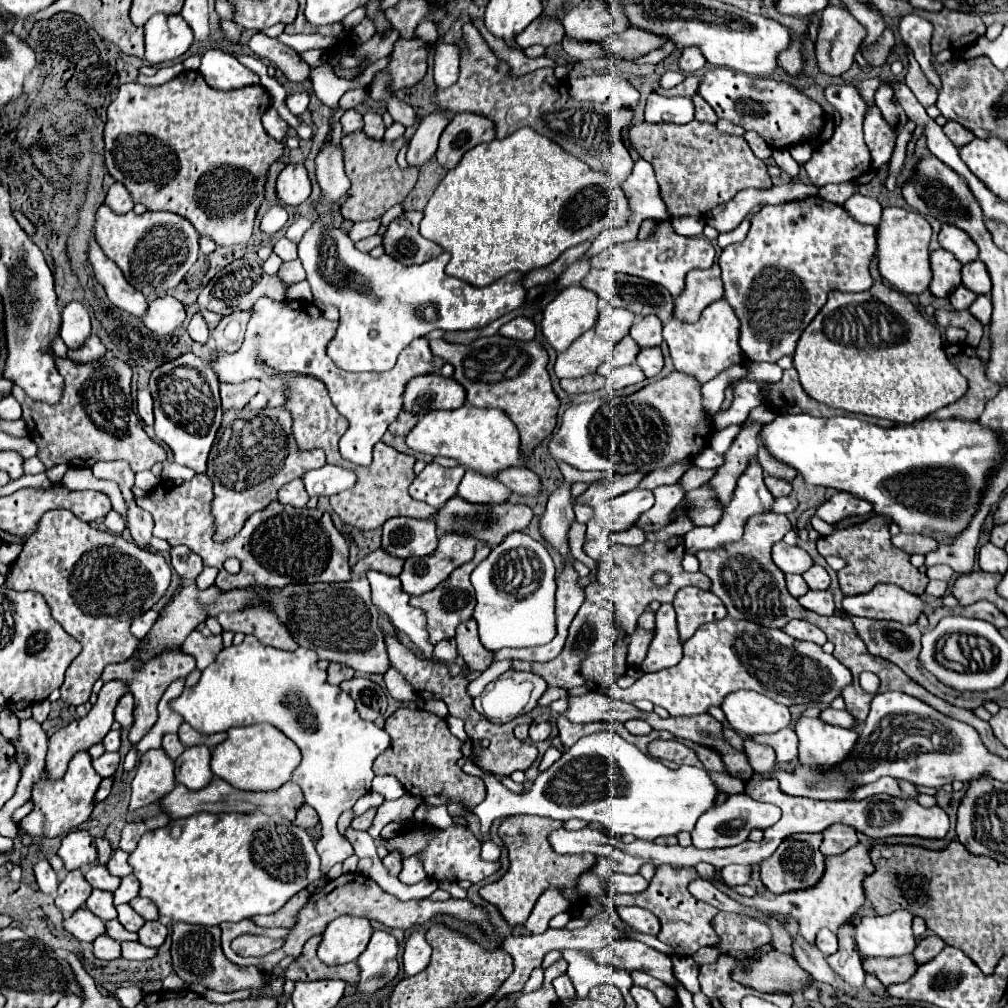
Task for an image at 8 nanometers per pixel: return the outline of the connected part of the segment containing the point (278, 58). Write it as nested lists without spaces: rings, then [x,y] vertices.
[[[256,33],[250,39],[248,47],[254,51],[254,55],[274,63],[284,73],[284,77],[288,81],[302,83],[302,81],[310,79],[310,67],[308,67],[308,63],[304,63],[300,59],[300,55],[292,47],[288,47],[288,45],[272,39],[272,37],[266,37],[262,33]]]

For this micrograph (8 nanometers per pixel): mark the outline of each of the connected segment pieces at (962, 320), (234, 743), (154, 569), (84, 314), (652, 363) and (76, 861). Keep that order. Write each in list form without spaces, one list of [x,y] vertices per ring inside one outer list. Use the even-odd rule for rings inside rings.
[[[936,311],[934,319],[940,323],[940,327],[962,327],[966,335],[966,343],[976,347],[982,337],[982,323],[970,313],[970,311]]]
[[[268,723],[236,727],[228,739],[212,751],[212,771],[226,783],[242,791],[276,791],[290,781],[292,771],[300,765],[300,749],[282,731]]]
[[[56,509],[48,511],[36,529],[36,535],[30,535],[24,541],[22,553],[10,567],[6,585],[16,591],[30,589],[42,593],[52,609],[52,617],[64,627],[68,635],[82,643],[84,649],[68,667],[66,679],[60,687],[60,699],[76,707],[90,699],[92,687],[108,663],[122,663],[140,647],[140,641],[130,633],[130,625],[166,593],[170,585],[170,567],[160,553],[144,551],[138,545],[126,541],[122,535],[94,529],[90,523],[76,519],[76,515],[70,511]]]
[[[70,301],[62,311],[60,335],[70,349],[78,349],[90,335],[90,315],[78,301]]]
[[[652,347],[652,349],[642,349],[636,357],[636,363],[640,365],[640,369],[644,371],[646,377],[654,377],[662,371],[664,367],[664,357],[660,347]]]
[[[72,831],[62,839],[58,855],[64,861],[66,871],[92,865],[96,861],[94,839],[88,835],[88,831]]]

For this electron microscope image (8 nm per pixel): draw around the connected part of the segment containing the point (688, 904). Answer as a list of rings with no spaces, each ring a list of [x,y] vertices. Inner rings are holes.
[[[658,867],[646,891],[638,895],[620,895],[616,897],[616,901],[624,905],[640,905],[652,911],[662,923],[662,931],[658,933],[658,939],[672,945],[676,955],[694,955],[700,947],[712,947],[720,939],[712,929],[712,919],[718,913],[716,907],[708,903],[700,903],[688,891],[690,879],[696,879],[696,877],[700,875],[696,873],[694,867]]]

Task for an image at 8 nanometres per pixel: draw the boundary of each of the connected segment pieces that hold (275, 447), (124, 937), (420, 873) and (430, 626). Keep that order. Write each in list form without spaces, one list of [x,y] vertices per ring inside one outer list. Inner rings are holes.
[[[268,407],[264,411],[226,411],[222,417],[222,427],[210,451],[206,471],[206,475],[214,481],[214,541],[234,537],[252,513],[264,509],[276,499],[276,493],[282,485],[324,465],[324,451],[300,451],[300,447],[296,447],[296,441],[292,439],[292,415],[284,407]]]
[[[112,919],[112,921],[106,921],[106,935],[116,939],[118,943],[122,941],[138,941],[138,933],[130,933],[126,931],[118,919]]]
[[[412,855],[412,857],[404,859],[404,869],[402,869],[402,873],[398,875],[398,879],[400,879],[402,883],[414,885],[414,883],[418,883],[418,881],[422,881],[422,879],[426,879],[426,877],[428,877],[428,875],[426,875],[424,867],[420,867],[420,857],[418,857],[418,855]]]
[[[478,545],[476,555],[474,555],[472,561],[464,563],[460,569],[454,569],[450,573],[450,577],[444,583],[440,583],[436,589],[432,589],[430,593],[424,593],[420,597],[412,597],[410,599],[414,603],[414,607],[420,607],[424,611],[424,615],[426,615],[426,631],[428,631],[428,639],[430,639],[432,645],[436,645],[442,639],[452,639],[456,627],[462,621],[472,619],[472,611],[474,611],[474,605],[476,605],[476,599],[474,599],[474,587],[470,583],[470,573],[476,569],[476,565],[480,561],[484,561],[488,557],[488,553],[490,553],[488,545]]]

